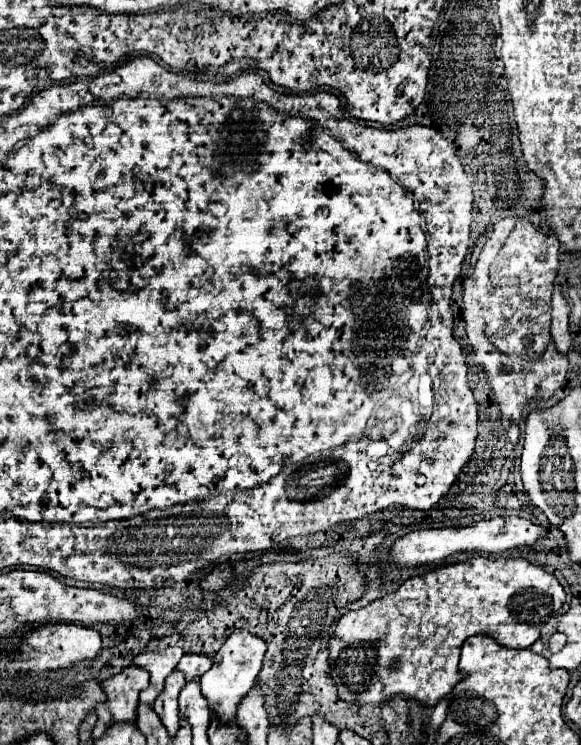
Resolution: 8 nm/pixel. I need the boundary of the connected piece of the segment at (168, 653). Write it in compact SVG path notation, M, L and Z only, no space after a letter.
M170 647L170 649L162 651L162 653L160 651L140 653L134 659L136 667L142 667L144 671L150 673L150 687L140 693L140 703L154 705L154 699L162 693L166 677L176 669L182 655L184 655L184 651L180 647Z

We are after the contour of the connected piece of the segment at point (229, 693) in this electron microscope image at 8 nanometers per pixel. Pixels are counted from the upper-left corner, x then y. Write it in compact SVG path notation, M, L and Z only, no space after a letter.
M236 629L226 643L220 647L220 651L214 655L214 665L208 673L200 677L202 685L202 695L208 701L210 713L224 725L230 725L234 721L234 715L238 713L238 703L250 693L250 687L256 685L256 677L262 667L262 657L266 653L266 643L248 631Z

